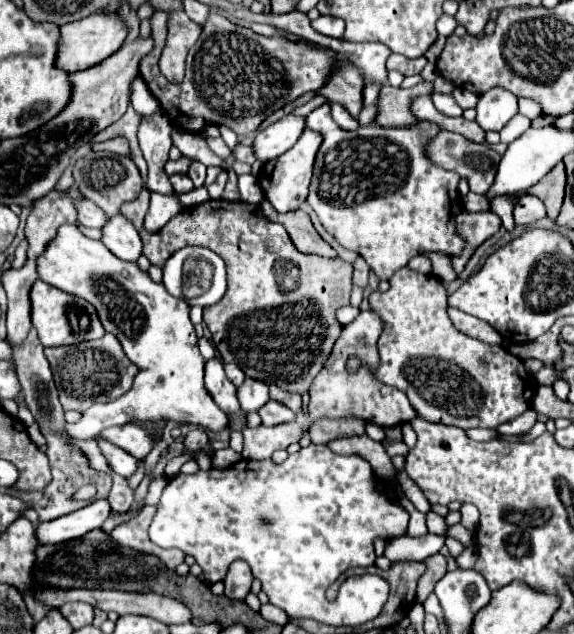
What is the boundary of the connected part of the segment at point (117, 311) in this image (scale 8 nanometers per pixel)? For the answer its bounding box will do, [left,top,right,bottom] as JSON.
[36,224,228,440]

